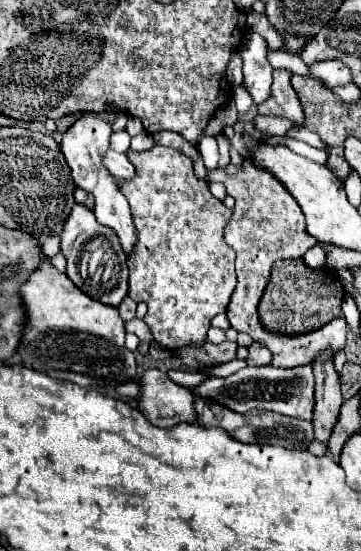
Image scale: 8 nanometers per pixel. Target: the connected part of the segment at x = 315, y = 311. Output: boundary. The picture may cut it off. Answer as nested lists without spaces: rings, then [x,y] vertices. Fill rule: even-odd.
[[[284,259],[276,261],[272,269],[272,277],[258,305],[260,323],[266,331],[276,335],[302,335],[316,331],[330,323],[336,317],[344,317],[342,313],[344,287],[328,267],[312,269],[302,259]]]

